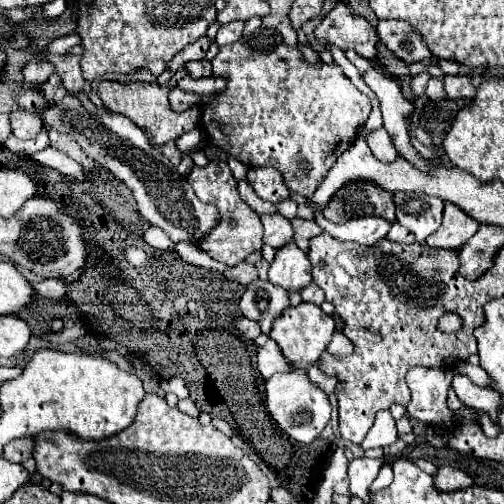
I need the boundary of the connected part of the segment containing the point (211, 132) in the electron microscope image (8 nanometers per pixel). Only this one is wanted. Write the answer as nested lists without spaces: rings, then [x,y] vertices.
[[[237,40],[231,46],[221,46],[219,54],[211,60],[213,78],[225,78],[227,88],[217,94],[199,96],[193,92],[183,92],[179,86],[169,92],[169,106],[173,112],[185,112],[197,108],[201,112],[201,126],[209,142],[221,148],[227,156],[237,158],[249,168],[273,166],[281,172],[289,192],[301,196],[311,196],[321,184],[335,160],[353,144],[357,138],[359,126],[367,122],[371,112],[371,100],[367,94],[361,94],[353,82],[343,74],[341,66],[325,64],[319,66],[307,64],[299,46],[287,46],[285,42],[275,46],[269,52],[259,52],[249,48],[245,42]]]

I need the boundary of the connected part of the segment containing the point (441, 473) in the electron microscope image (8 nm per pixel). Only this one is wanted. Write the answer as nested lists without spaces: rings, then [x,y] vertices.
[[[441,466],[437,470],[437,474],[433,476],[433,486],[441,492],[453,492],[453,490],[461,490],[461,488],[469,488],[473,484],[473,480],[457,470],[457,468],[449,468],[449,466]]]

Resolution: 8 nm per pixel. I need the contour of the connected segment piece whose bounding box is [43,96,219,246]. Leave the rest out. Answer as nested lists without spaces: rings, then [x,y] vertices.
[[[65,96],[53,108],[45,108],[43,124],[75,138],[91,158],[99,160],[111,170],[113,176],[125,182],[139,204],[139,214],[153,226],[161,228],[175,244],[189,242],[193,246],[199,246],[201,240],[219,224],[217,206],[201,202],[195,196],[191,184],[187,180],[183,182],[175,166],[159,152],[157,146],[151,146],[143,136],[143,130],[139,130],[125,116],[105,114],[99,110],[89,112],[81,106],[77,96]]]

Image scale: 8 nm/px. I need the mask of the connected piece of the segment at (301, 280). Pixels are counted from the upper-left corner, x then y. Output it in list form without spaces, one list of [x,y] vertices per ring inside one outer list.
[[[291,242],[279,248],[273,264],[269,266],[269,282],[285,288],[287,292],[301,292],[311,284],[311,262],[307,254]]]

